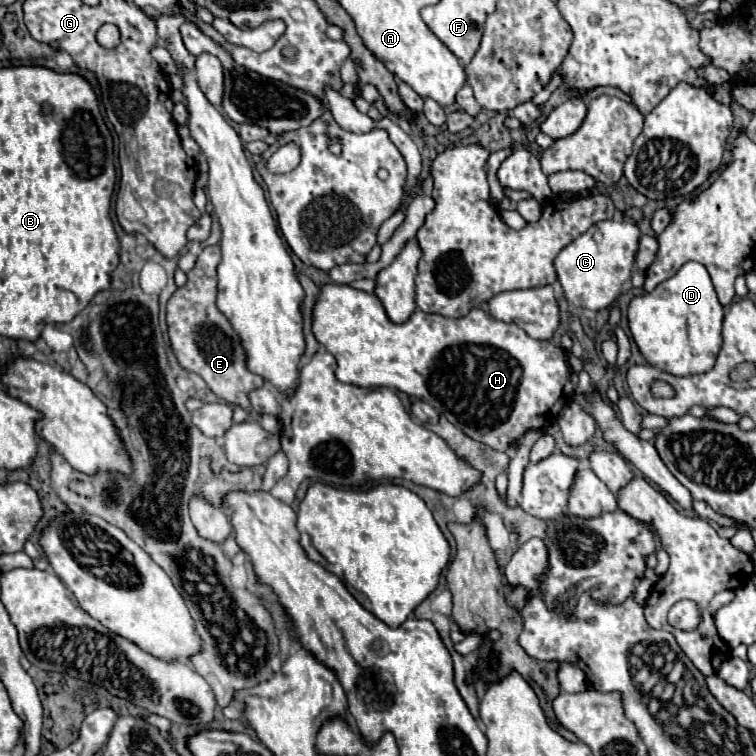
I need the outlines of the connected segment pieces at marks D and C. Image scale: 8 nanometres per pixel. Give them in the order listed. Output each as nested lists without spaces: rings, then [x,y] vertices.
[[[686,263],[654,291],[638,295],[628,305],[628,327],[644,359],[672,375],[706,373],[722,347],[722,305],[708,271],[700,263]]]
[[[598,221],[570,245],[566,245],[556,257],[558,281],[570,305],[600,311],[606,309],[630,281],[630,273],[636,261],[640,241],[640,229],[632,221]]]

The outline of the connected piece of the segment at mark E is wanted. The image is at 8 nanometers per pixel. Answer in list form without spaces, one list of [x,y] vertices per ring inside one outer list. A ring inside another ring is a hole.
[[[204,247],[196,259],[194,269],[188,273],[188,283],[168,299],[168,335],[170,347],[182,369],[200,375],[212,393],[226,403],[242,407],[252,421],[260,421],[248,401],[248,391],[264,385],[264,379],[254,375],[246,367],[246,355],[240,343],[240,337],[228,323],[228,319],[216,307],[216,267],[220,263],[220,247]]]

